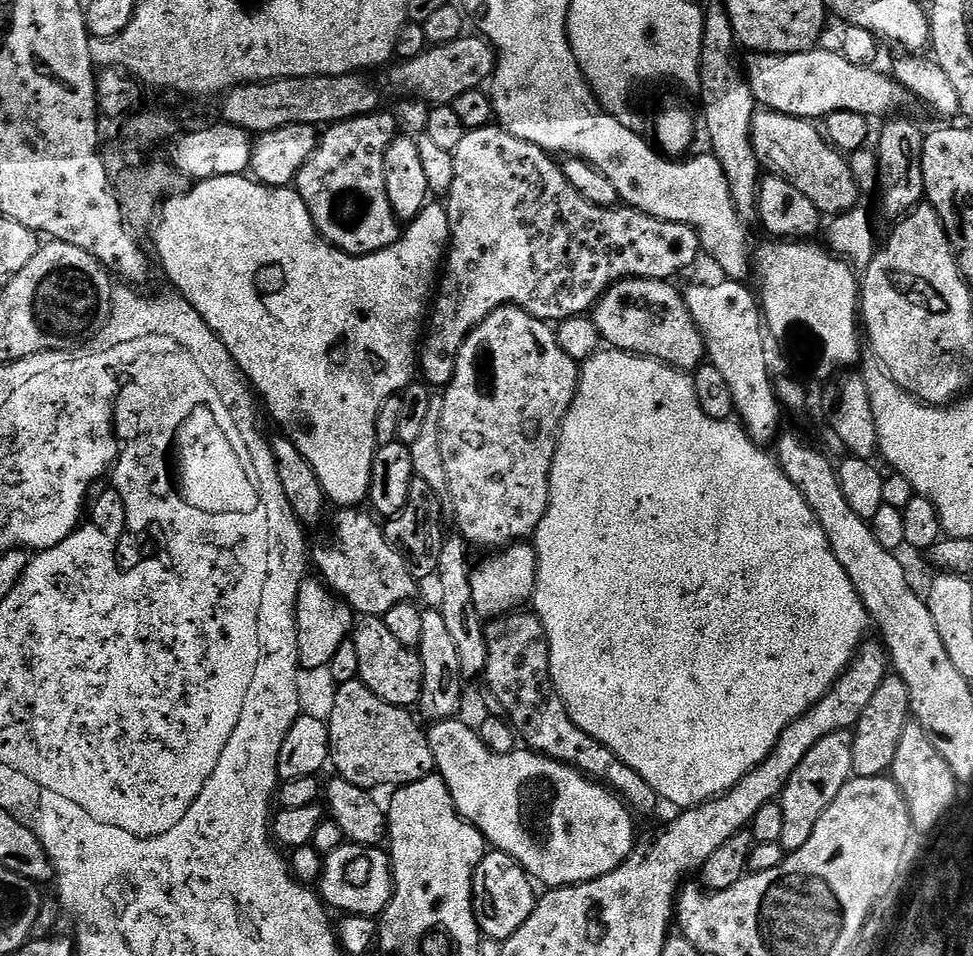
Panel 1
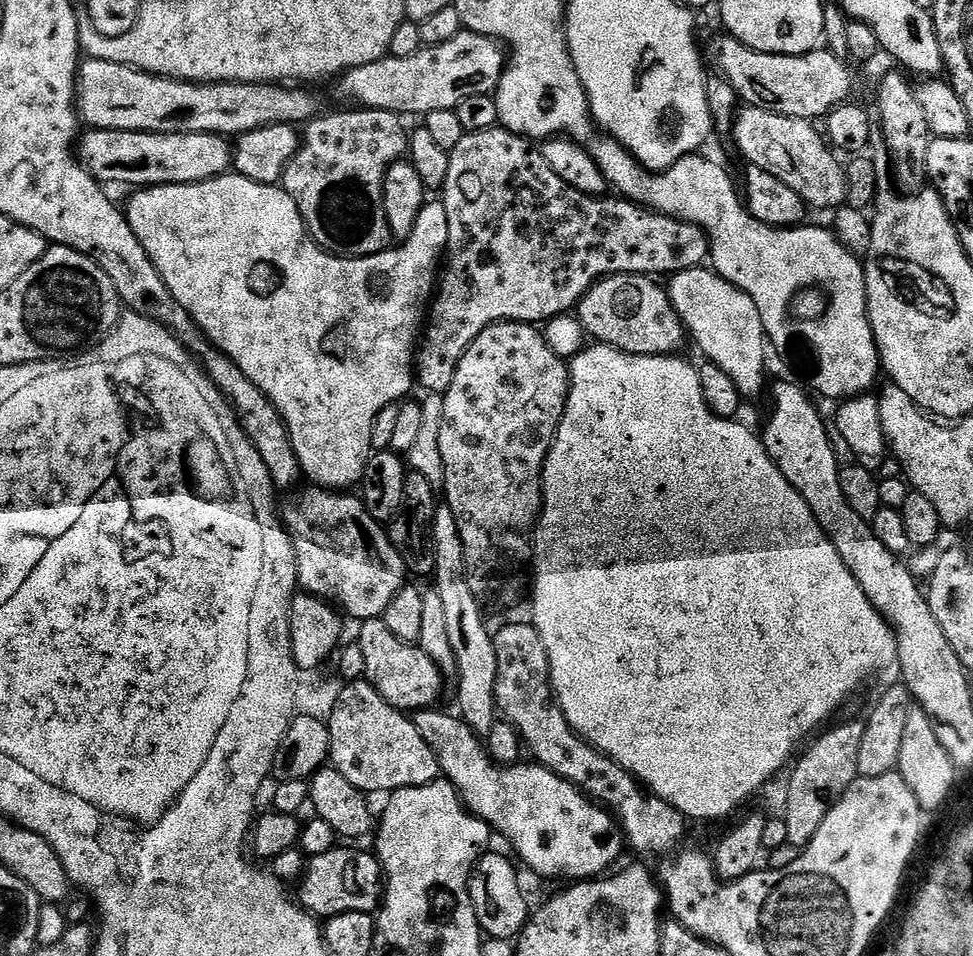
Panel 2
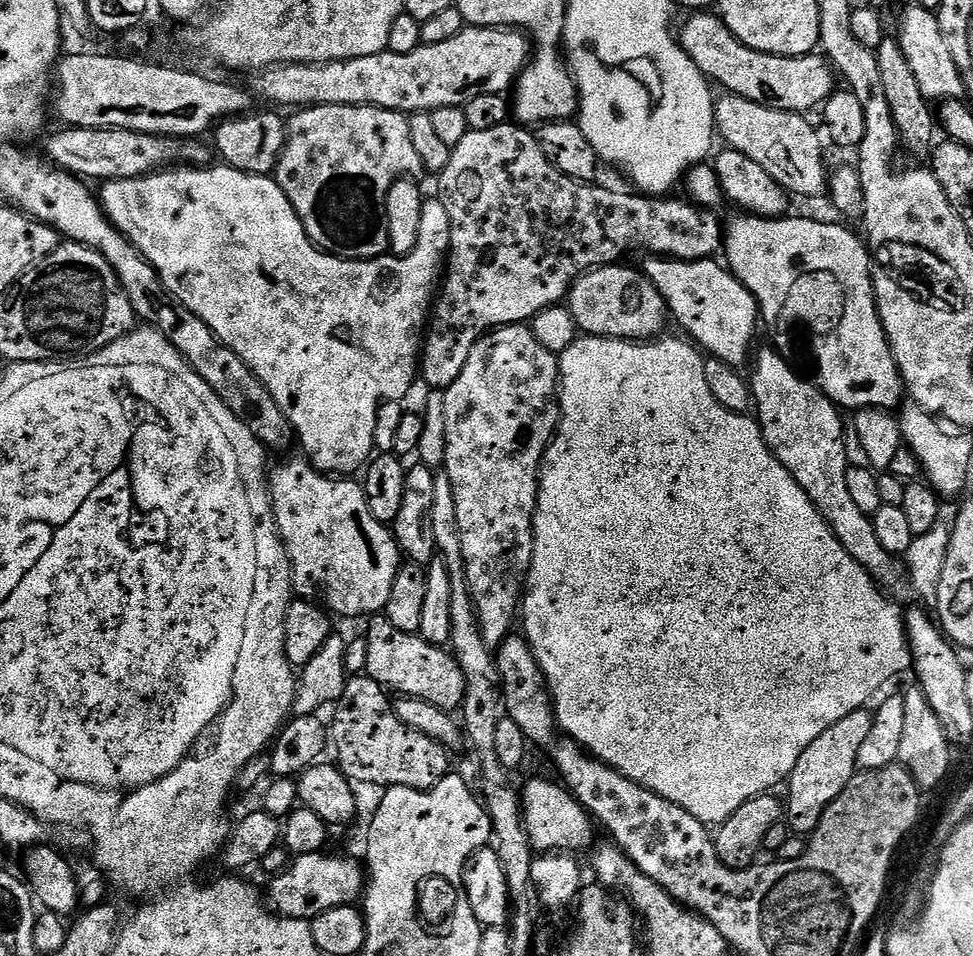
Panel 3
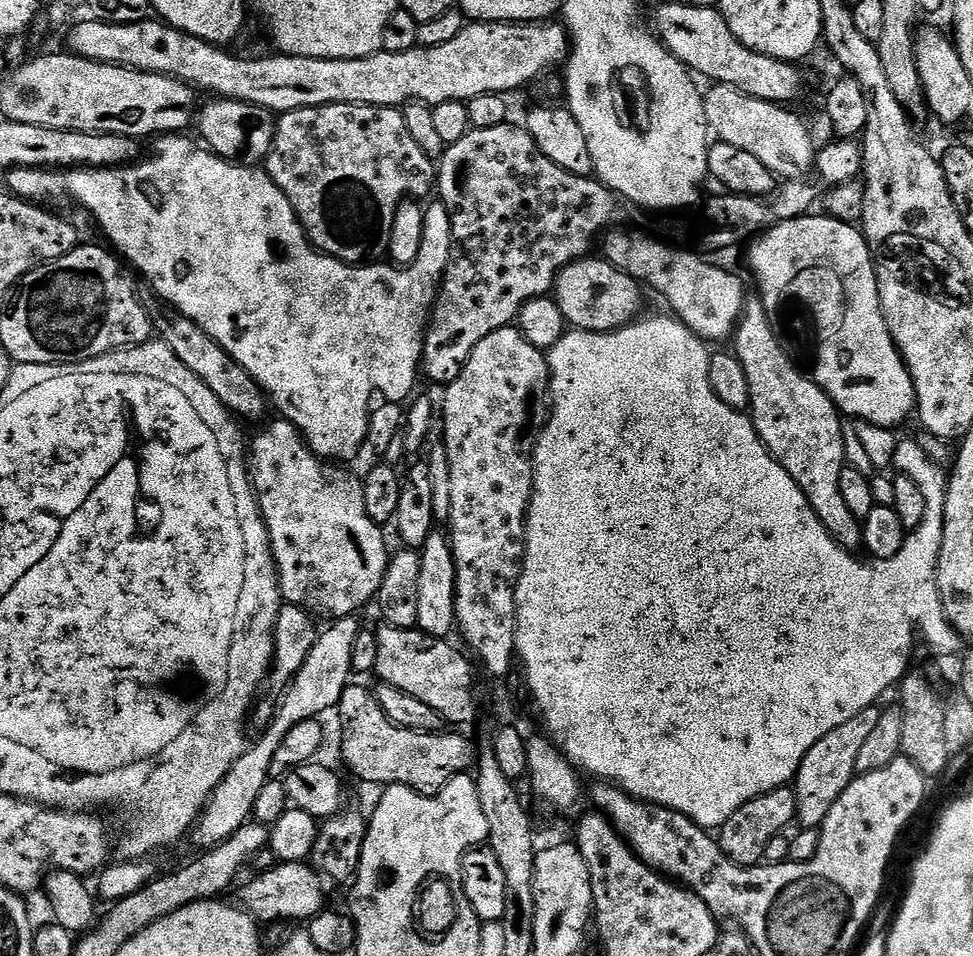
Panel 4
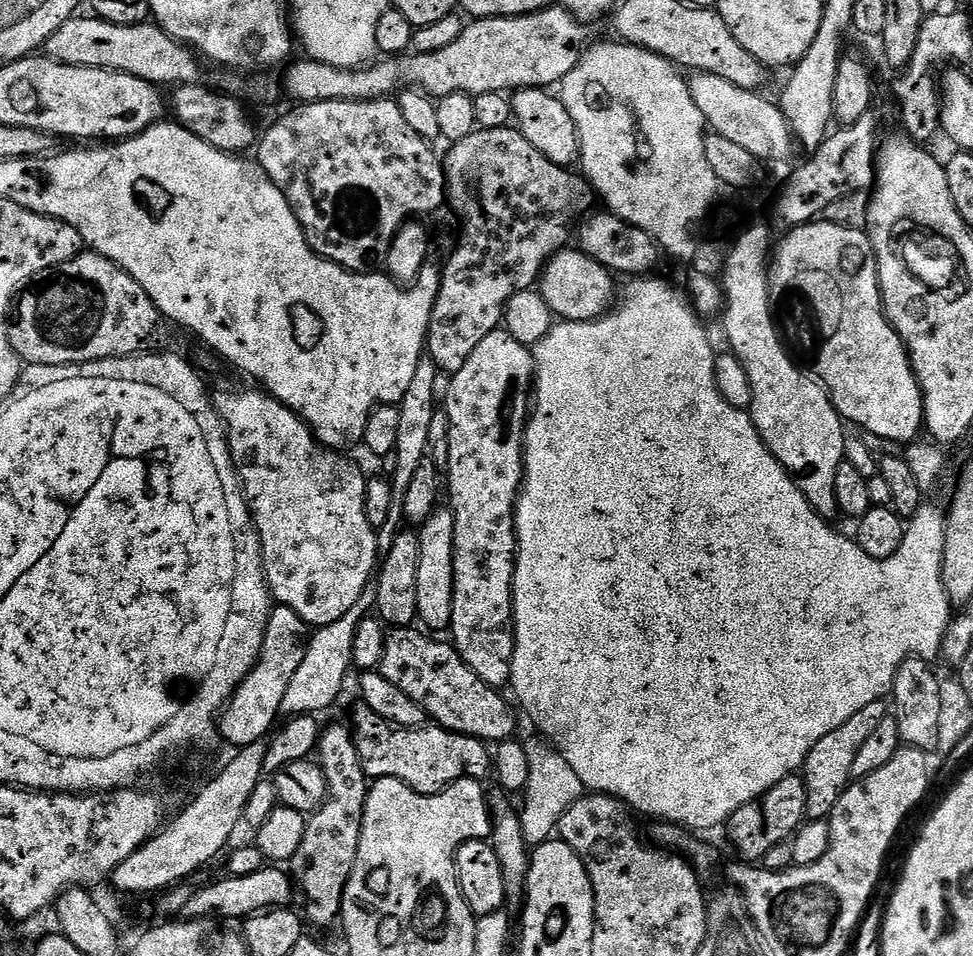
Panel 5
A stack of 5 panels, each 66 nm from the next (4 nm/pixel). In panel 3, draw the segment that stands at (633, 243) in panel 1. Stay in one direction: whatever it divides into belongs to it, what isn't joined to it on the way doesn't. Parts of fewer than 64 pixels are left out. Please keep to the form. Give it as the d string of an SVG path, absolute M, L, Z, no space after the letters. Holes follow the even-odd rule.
M509 122L502 126L494 126L494 130L474 130L468 132L466 138L462 138L462 142L458 142L458 146L452 149L450 154L450 166L446 166L444 172L439 173L438 180L440 180L440 192L438 192L438 199L446 206L446 214L450 214L450 246L448 247L448 259L446 261L446 271L442 276L442 287L439 289L438 295L434 300L434 307L430 313L430 323L426 329L426 335L422 341L422 380L425 380L429 385L427 386L432 390L443 390L452 385L458 378L458 374L462 374L462 366L466 366L466 358L470 358L470 350L474 350L474 346L478 343L482 337L487 336L488 333L493 332L495 328L505 328L507 324L522 324L525 322L531 322L538 313L547 308L555 308L563 305L568 298L568 292L572 289L572 284L580 276L583 276L585 272L590 272L594 268L604 268L608 264L621 263L625 258L624 255L627 252L648 252L644 254L651 254L656 258L667 258L670 260L706 260L715 257L716 251L721 251L722 248L722 220L716 217L717 213L710 208L699 207L687 199L681 198L681 200L672 200L673 198L657 198L654 196L646 196L643 194L637 194L635 191L627 190L628 192L615 192L612 188L603 188L600 182L593 182L591 184L584 184L580 180L570 178L566 174L562 174L562 170L558 170L551 162L550 158L546 158L546 154L542 154L542 150L538 146L535 135L531 131L525 130L519 123Z

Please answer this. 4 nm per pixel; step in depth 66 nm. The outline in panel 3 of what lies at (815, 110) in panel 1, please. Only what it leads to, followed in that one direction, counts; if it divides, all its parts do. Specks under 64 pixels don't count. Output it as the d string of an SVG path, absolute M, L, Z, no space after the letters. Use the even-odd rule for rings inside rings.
M700 10L689 16L692 17L685 22L684 29L678 32L680 46L704 77L713 85L721 84L725 93L758 102L758 106L801 114L811 113L811 108L819 109L832 95L834 72L823 55L775 56L759 52L740 43L719 15Z

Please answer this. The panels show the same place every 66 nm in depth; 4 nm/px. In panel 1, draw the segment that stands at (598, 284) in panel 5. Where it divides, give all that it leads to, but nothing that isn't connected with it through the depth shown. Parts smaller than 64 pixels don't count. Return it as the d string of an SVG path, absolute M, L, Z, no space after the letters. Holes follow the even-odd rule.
M621 280L620 283L612 285L612 287L600 297L594 309L594 319L596 328L600 331L601 341L603 341L605 345L611 346L617 352L631 352L633 356L646 356L650 360L660 360L664 364L668 364L681 372L691 373L693 370L701 367L706 360L704 339L700 333L699 326L694 322L694 318L686 306L681 289L676 289L674 285L675 283L667 280Z

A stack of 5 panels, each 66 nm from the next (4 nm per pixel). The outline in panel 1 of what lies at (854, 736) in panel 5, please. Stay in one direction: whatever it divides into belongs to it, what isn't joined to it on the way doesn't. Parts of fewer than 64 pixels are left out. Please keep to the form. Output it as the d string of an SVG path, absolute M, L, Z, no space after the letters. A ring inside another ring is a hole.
M835 732L826 734L822 742L817 742L810 746L806 758L798 762L798 770L790 774L786 782L784 791L778 797L778 803L782 810L782 819L785 824L782 825L782 838L780 844L785 853L797 852L810 842L814 834L814 826L818 826L818 818L826 814L830 802L842 794L842 786L846 786L848 781L853 779L852 759L854 750L852 749L852 732Z

